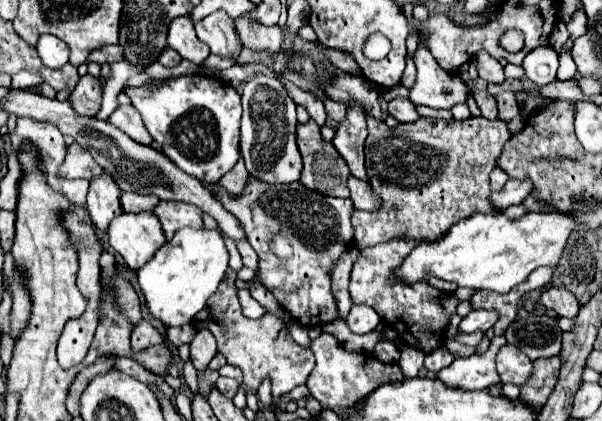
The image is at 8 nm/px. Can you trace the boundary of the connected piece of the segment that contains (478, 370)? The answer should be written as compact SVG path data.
M495 336L485 354L457 358L451 362L451 366L439 370L437 378L447 388L459 390L483 390L491 384L499 384L499 376L495 372L495 356L501 346L505 346L505 338Z

